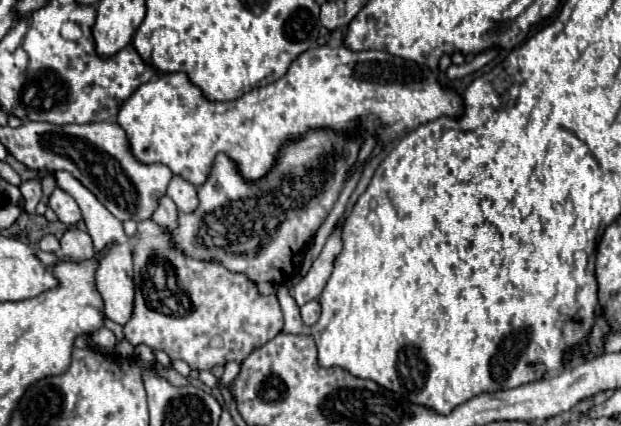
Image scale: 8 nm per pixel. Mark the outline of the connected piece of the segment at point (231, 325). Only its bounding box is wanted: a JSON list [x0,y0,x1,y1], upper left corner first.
[124,219,284,369]

